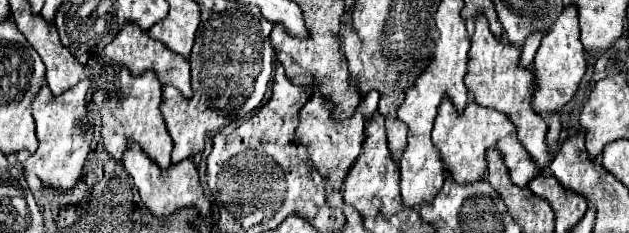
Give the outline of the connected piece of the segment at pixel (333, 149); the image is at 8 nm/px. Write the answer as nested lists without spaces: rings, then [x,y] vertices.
[[[372,89],[366,95],[360,97],[360,105],[356,107],[354,115],[350,119],[344,119],[342,123],[332,119],[332,103],[326,103],[326,99],[322,99],[322,95],[318,95],[318,91],[314,91],[312,99],[302,107],[300,111],[300,125],[296,129],[296,137],[302,145],[308,147],[308,157],[312,159],[314,167],[330,179],[334,191],[340,191],[346,179],[346,171],[352,167],[354,159],[360,155],[362,149],[362,141],[366,139],[366,127],[370,121],[370,115],[378,109],[378,91]]]

